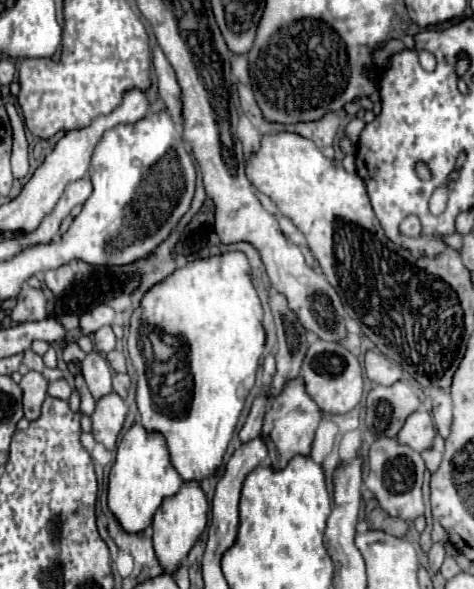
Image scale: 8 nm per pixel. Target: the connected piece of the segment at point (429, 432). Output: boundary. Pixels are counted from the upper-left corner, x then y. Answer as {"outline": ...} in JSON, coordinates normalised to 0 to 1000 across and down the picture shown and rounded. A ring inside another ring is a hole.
{"outline":[[[876,698],[854,715],[854,725],[838,735],[838,752],[871,759],[876,766],[897,766],[909,759],[918,742],[918,718],[901,698]]]}

